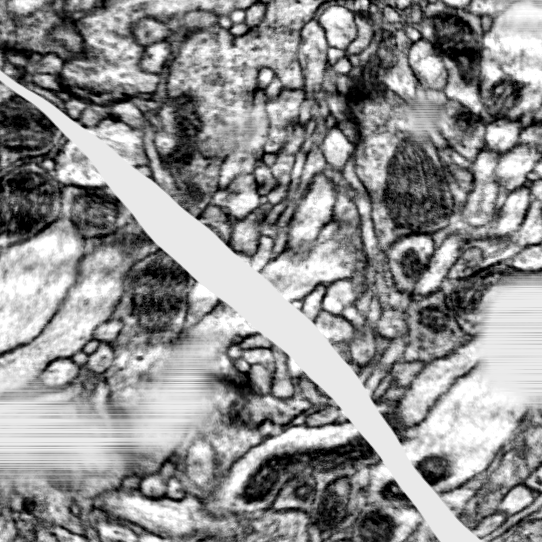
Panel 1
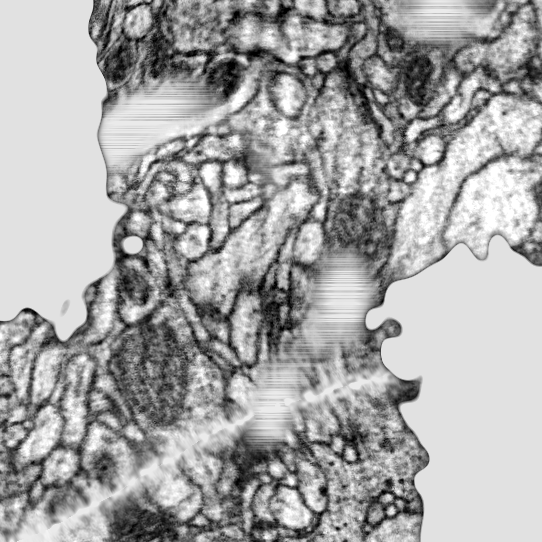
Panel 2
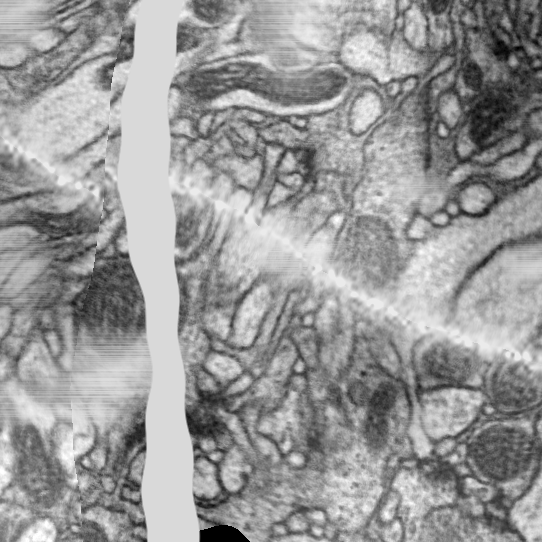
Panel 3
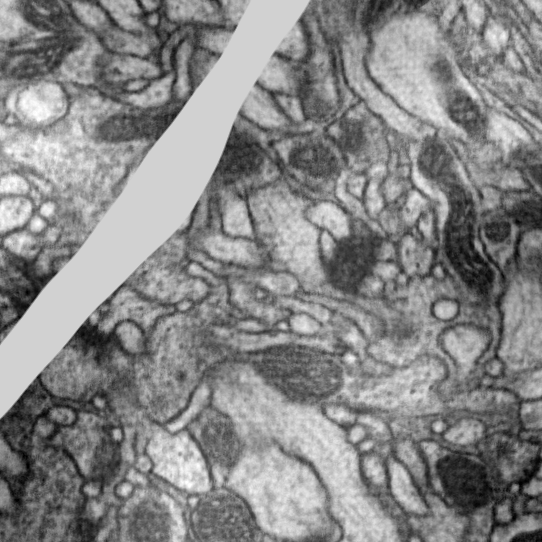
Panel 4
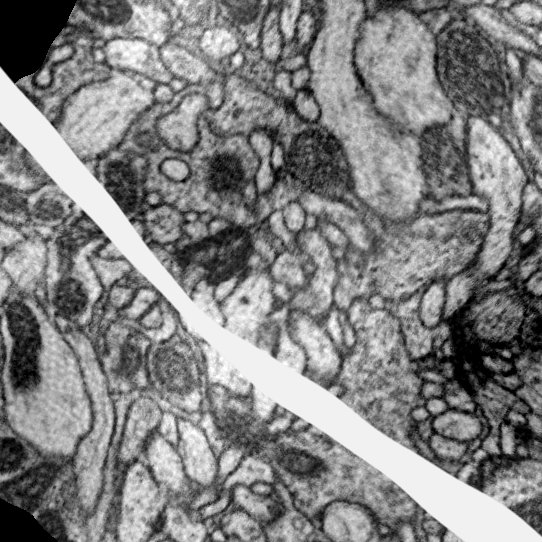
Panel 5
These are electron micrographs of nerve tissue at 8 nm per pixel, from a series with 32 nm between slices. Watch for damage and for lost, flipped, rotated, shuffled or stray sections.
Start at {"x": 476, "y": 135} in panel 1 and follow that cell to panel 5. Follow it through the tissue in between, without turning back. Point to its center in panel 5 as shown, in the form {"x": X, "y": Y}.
{"x": 263, "y": 508}

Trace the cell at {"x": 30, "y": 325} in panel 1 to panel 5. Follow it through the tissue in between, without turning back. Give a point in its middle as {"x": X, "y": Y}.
{"x": 394, "y": 59}

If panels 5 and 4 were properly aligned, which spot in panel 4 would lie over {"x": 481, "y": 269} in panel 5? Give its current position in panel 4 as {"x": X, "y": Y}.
{"x": 120, "y": 390}

